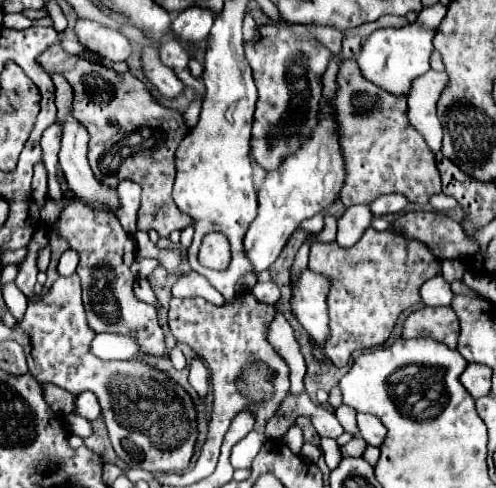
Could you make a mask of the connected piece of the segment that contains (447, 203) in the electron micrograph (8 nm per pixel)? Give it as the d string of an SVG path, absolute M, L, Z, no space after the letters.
M436 194L430 198L430 206L434 210L440 210L440 212L446 212L446 210L452 210L456 206L456 200L446 196L446 194Z

